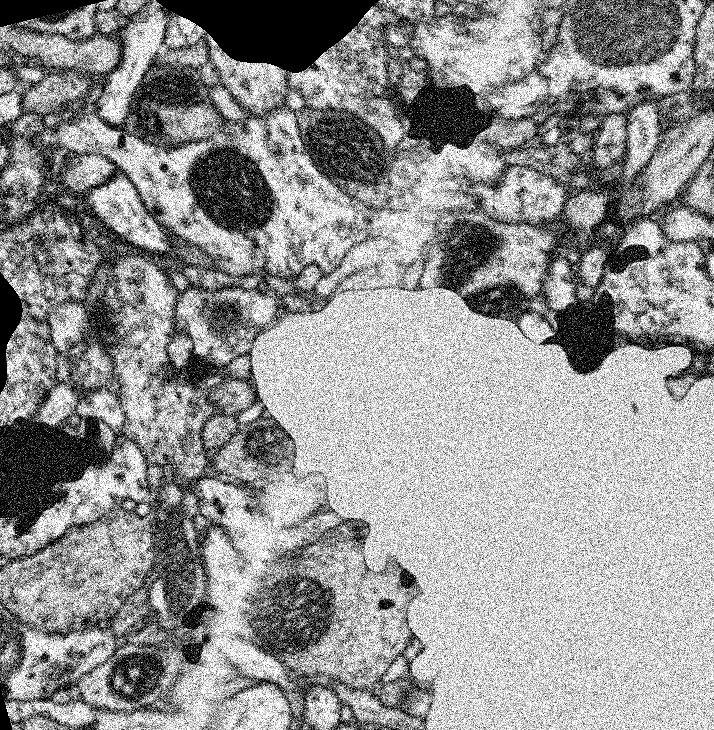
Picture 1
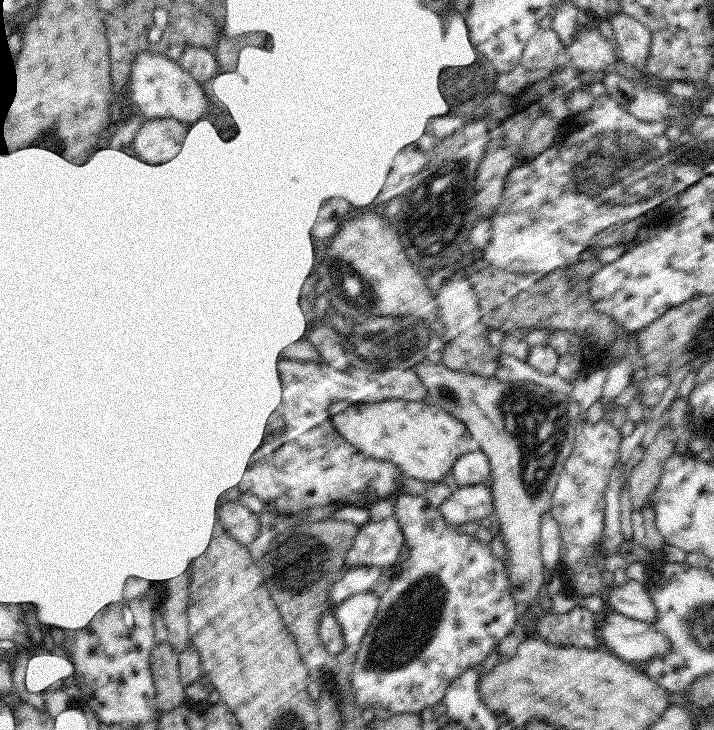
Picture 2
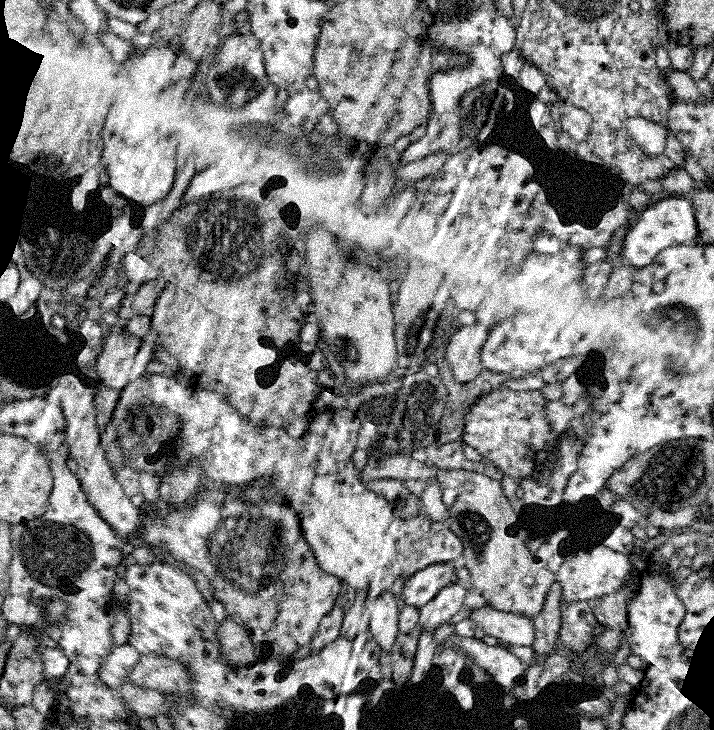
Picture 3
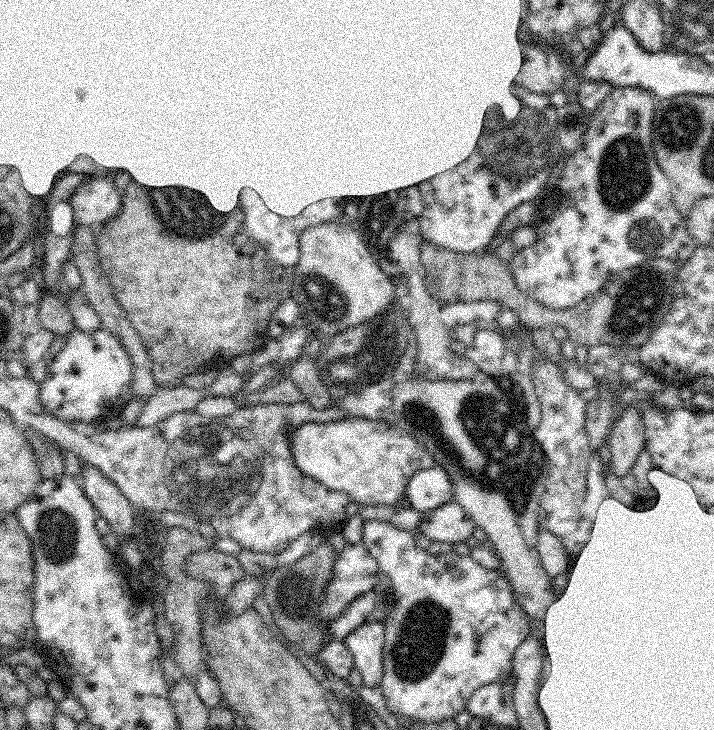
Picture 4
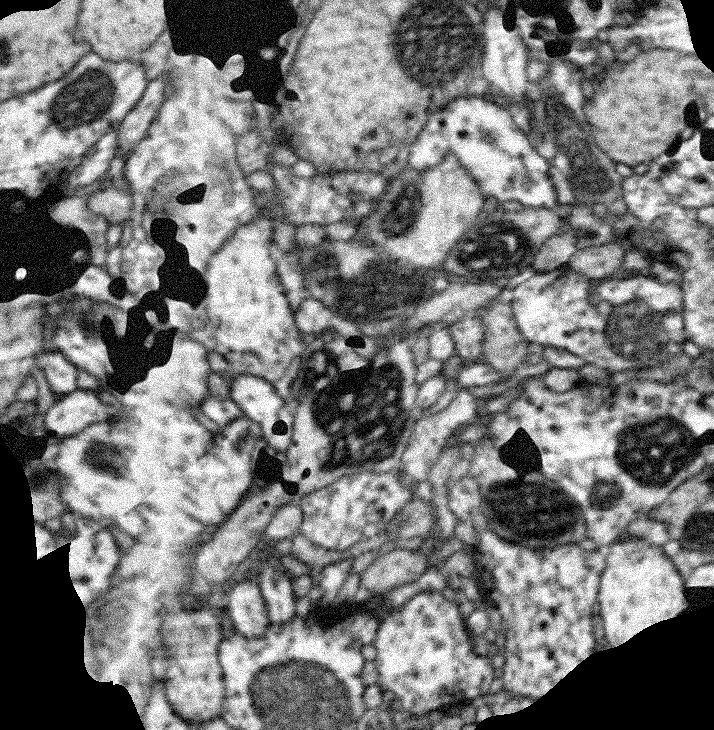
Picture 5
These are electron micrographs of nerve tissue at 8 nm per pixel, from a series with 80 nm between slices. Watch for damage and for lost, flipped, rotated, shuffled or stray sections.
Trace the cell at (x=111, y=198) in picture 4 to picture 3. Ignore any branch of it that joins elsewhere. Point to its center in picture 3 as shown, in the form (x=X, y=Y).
(x=121, y=237)

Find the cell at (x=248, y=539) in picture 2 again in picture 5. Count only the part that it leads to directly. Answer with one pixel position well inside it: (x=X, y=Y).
(x=71, y=212)

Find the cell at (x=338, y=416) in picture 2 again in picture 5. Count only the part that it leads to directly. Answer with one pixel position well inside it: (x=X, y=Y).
(x=253, y=332)

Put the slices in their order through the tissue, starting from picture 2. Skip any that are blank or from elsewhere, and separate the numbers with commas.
2, 4, 5, 1, 3

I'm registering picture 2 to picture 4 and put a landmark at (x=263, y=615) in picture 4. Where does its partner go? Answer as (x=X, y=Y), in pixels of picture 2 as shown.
(x=260, y=582)

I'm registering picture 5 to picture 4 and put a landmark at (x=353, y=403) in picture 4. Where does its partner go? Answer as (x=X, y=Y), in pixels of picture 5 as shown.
(x=301, y=296)

